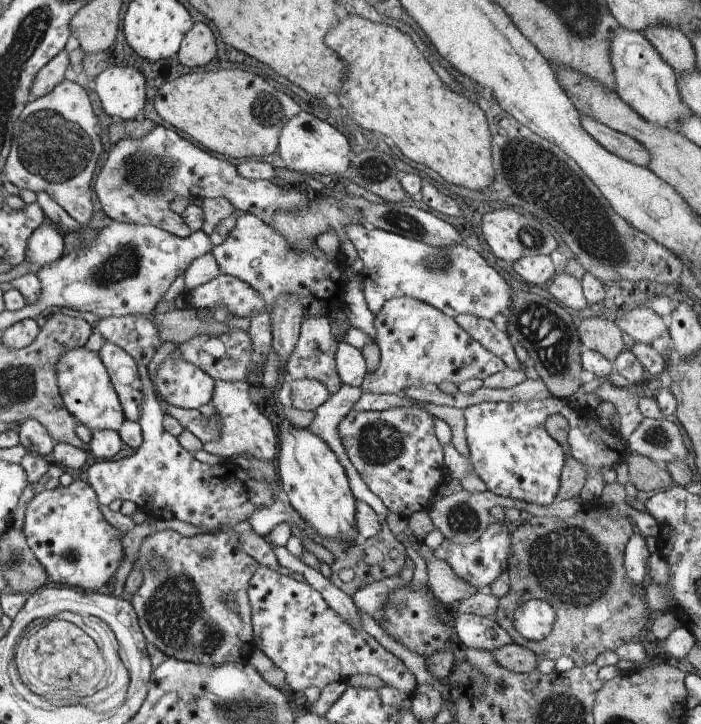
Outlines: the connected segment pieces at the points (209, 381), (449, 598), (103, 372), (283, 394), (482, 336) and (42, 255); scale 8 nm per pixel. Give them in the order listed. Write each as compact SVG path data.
M170 356L160 364L154 384L165 405L182 409L208 405L216 390L216 382L198 366Z
M424 542L419 543L419 552L428 567L428 589L436 601L455 605L478 592L458 577L445 559L438 559Z
M86 348L70 350L65 353L57 366L58 384L62 390L63 402L72 416L90 430L109 429L116 432L121 430L126 422L125 412L121 400L116 396L114 384L111 382L110 372L106 364Z
M308 378L281 380L277 393L286 410L294 408L314 412L331 396L322 382Z
M467 313L455 320L467 334L471 335L472 339L482 343L488 351L502 359L507 367L510 369L524 369L516 357L513 348L514 342L510 340L507 332L500 331L492 320L482 319Z
M44 222L31 235L27 246L27 258L34 269L55 262L64 255L63 232L58 226Z

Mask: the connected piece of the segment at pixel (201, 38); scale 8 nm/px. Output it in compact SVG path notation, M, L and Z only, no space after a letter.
M202 22L192 26L192 34L184 38L184 50L178 53L178 62L184 66L204 66L216 58L216 44L214 44L214 34L210 28Z

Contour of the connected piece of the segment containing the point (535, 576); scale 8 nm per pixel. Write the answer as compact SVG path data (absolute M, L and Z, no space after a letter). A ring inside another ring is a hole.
M583 508L573 518L566 519L554 517L536 517L530 515L528 520L520 524L518 529L512 533L511 558L509 559L509 568L506 572L509 577L509 592L503 598L499 599L497 612L493 618L502 629L505 629L508 632L508 635L511 637L513 643L522 646L523 648L528 648L539 661L543 659L556 660L561 657L566 657L568 652L572 652L572 655L570 656L576 656L576 658L573 659L575 664L578 664L578 666L584 666L584 664L590 664L590 662L594 662L594 660L596 660L596 658L588 658L588 654L592 654L592 652L600 654L600 652L615 651L624 644L641 641L641 639L638 639L638 636L641 636L640 632L642 632L642 628L644 628L646 624L649 624L649 626L652 624L648 623L648 620L650 620L650 614L648 614L649 609L646 608L646 604L642 602L642 596L641 598L638 598L638 596L634 596L634 594L632 594L632 585L634 584L627 578L624 565L625 547L630 541L630 538L633 536L632 532L634 532L634 526L630 524L628 517L617 519L616 522L612 522L610 517L606 514L600 514L600 520L598 520L598 518L592 518L592 514L600 514L600 512L596 512L596 510L586 512L586 509ZM532 599L539 599L548 602L555 613L555 622L553 623L553 628L550 635L538 642L530 642L527 639L524 639L515 630L513 622L515 611L519 609L524 602L531 601Z

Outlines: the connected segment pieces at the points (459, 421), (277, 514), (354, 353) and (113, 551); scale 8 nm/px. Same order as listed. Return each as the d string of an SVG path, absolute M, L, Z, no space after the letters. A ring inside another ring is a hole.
M400 393L402 398L406 398L410 403L419 405L418 407L424 409L432 416L444 420L450 426L452 432L452 444L456 450L469 459L469 445L467 444L467 435L465 430L465 415L461 409L455 407L448 407L445 405L436 405L427 403L424 405L423 401L412 399L406 393Z
M284 495L271 506L257 509L248 520L252 530L261 537L266 537L278 524L286 521L295 522L300 529L307 531L303 519L291 508Z
M343 342L339 344L335 358L342 383L350 387L361 387L368 376L361 350Z
M72 482L68 487L59 485L54 490L49 487L34 495L34 498L26 506L23 532L27 536L29 546L36 559L43 564L48 574L51 575L53 584L78 587L84 591L104 590L104 584L114 576L114 572L120 566L122 560L122 546L118 536L126 532L118 532L118 528L112 527L106 520L102 520L102 512L99 510L98 496L94 488L88 482Z

